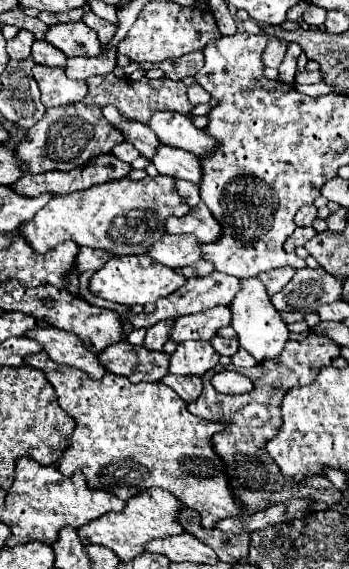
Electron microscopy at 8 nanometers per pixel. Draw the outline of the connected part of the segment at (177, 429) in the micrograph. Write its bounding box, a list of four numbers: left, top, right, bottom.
[26,351,242,527]

